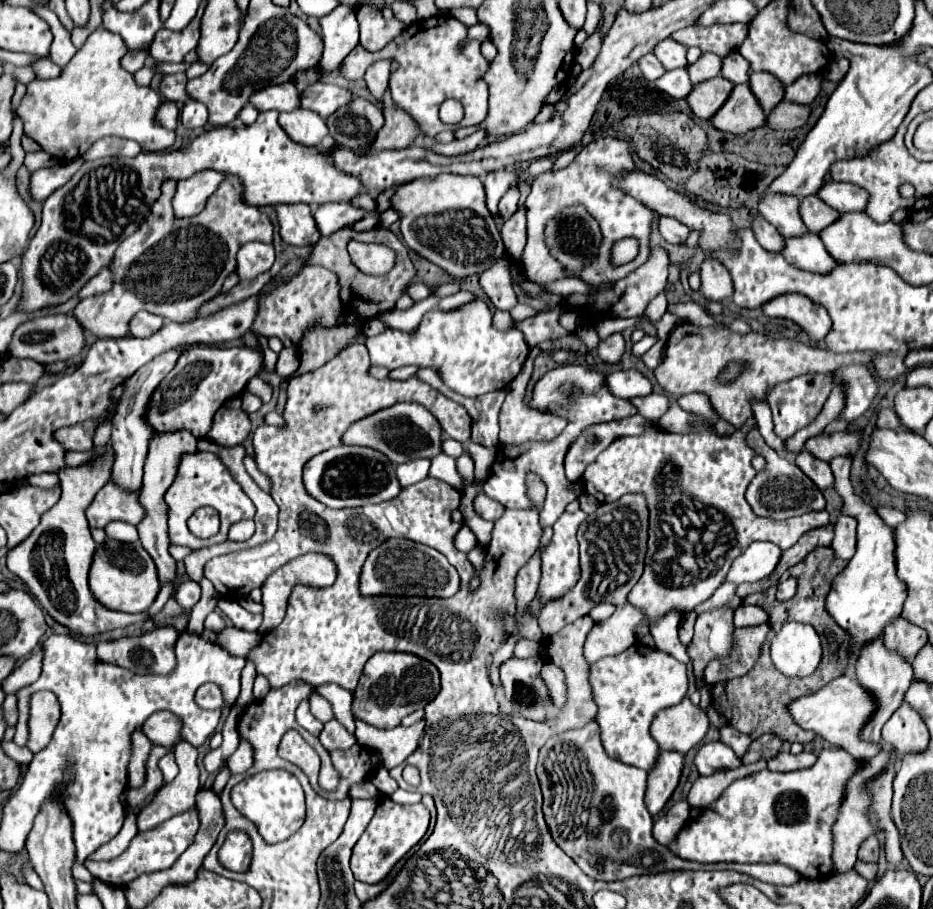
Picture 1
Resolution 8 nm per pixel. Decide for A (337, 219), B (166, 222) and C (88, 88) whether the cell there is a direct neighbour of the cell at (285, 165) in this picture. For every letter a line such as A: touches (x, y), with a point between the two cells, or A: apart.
A: touches (332, 201)
B: touches (142, 222)
C: touches (156, 151)

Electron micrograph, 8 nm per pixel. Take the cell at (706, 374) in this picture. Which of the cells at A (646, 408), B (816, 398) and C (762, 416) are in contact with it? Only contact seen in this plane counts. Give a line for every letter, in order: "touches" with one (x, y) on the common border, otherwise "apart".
A: touches (666, 394)
B: touches (794, 378)
C: touches (750, 404)

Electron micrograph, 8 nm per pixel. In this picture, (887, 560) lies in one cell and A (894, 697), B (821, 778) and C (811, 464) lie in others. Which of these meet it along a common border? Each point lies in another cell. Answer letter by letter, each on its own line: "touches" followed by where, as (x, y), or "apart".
A: touches (862, 648)
B: apart
C: touches (831, 472)

